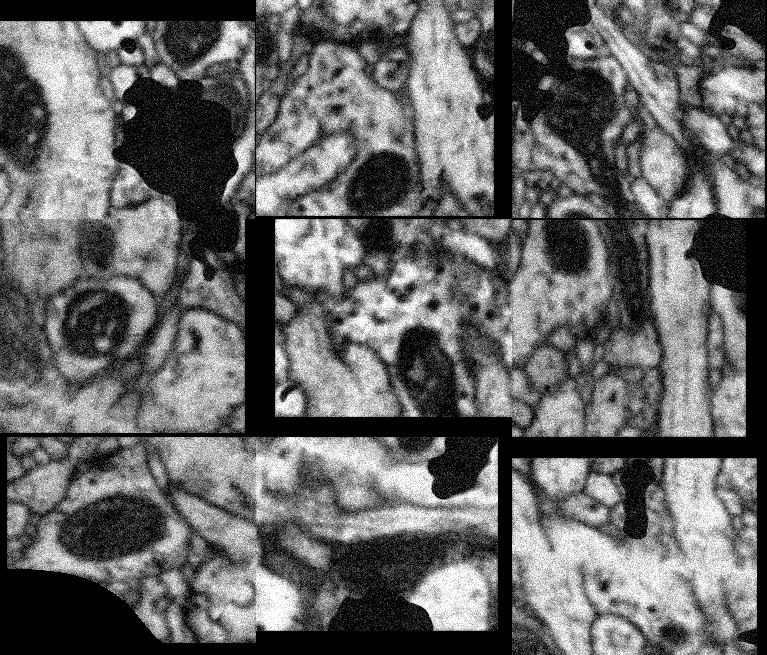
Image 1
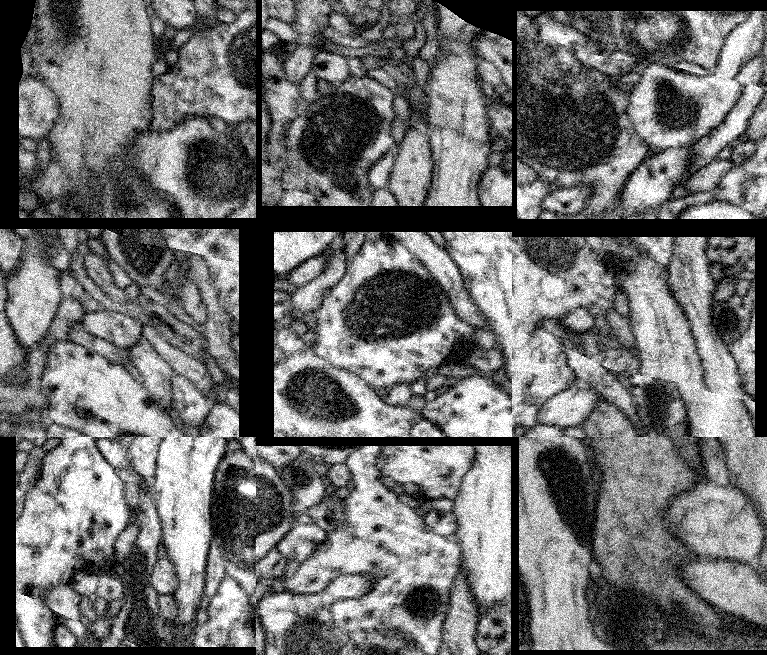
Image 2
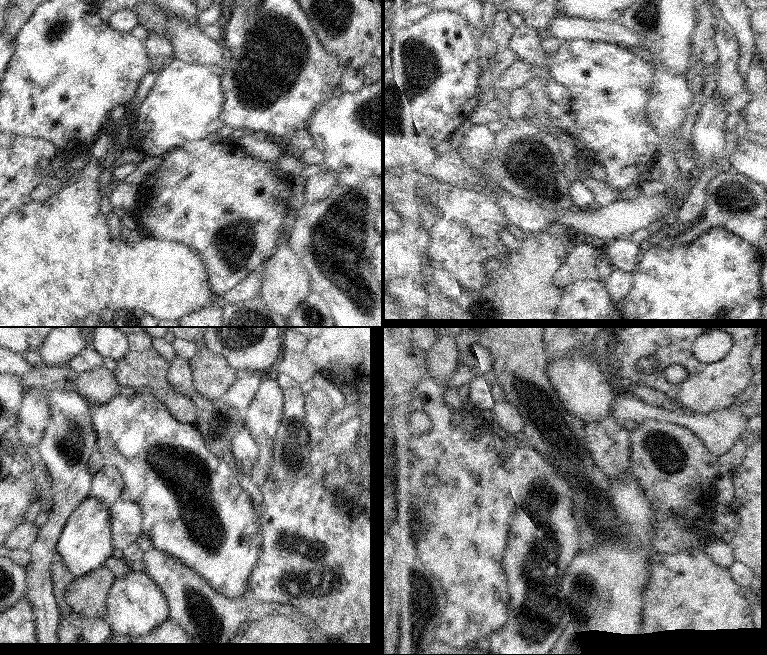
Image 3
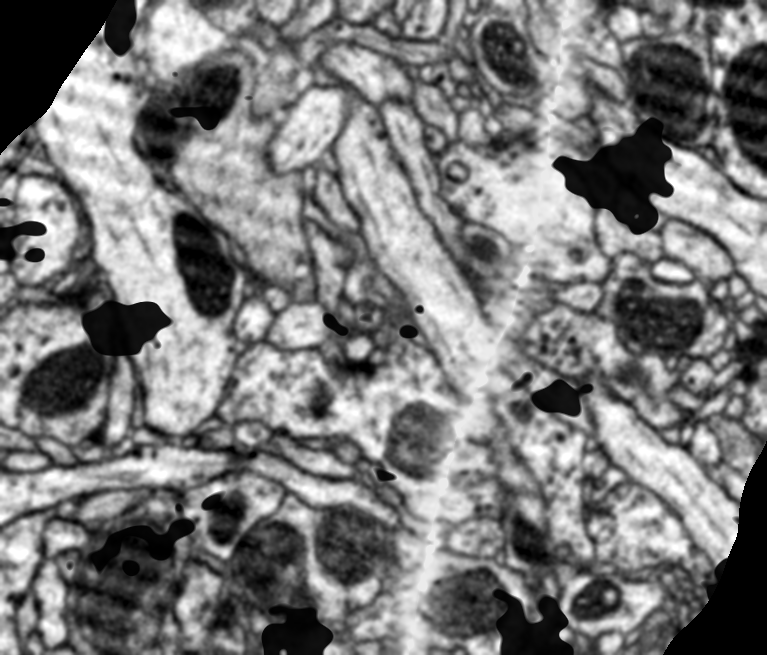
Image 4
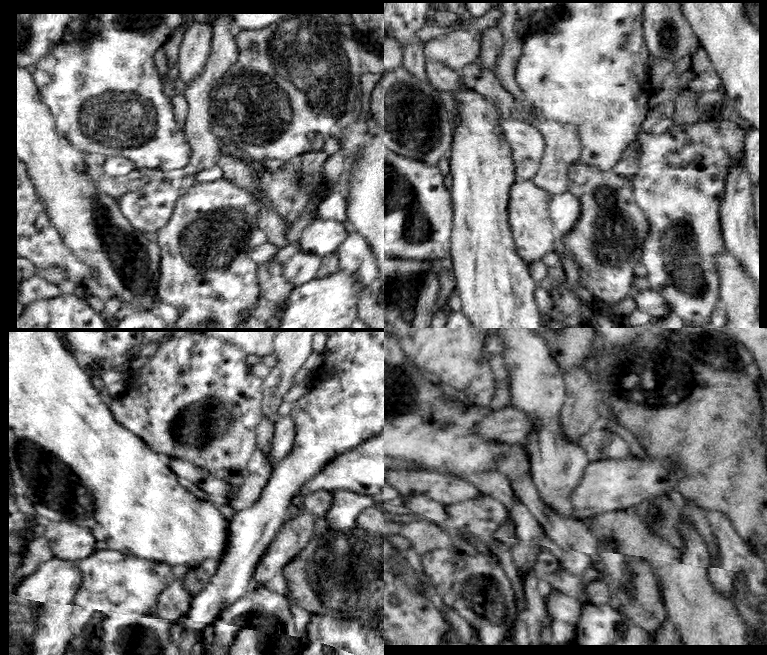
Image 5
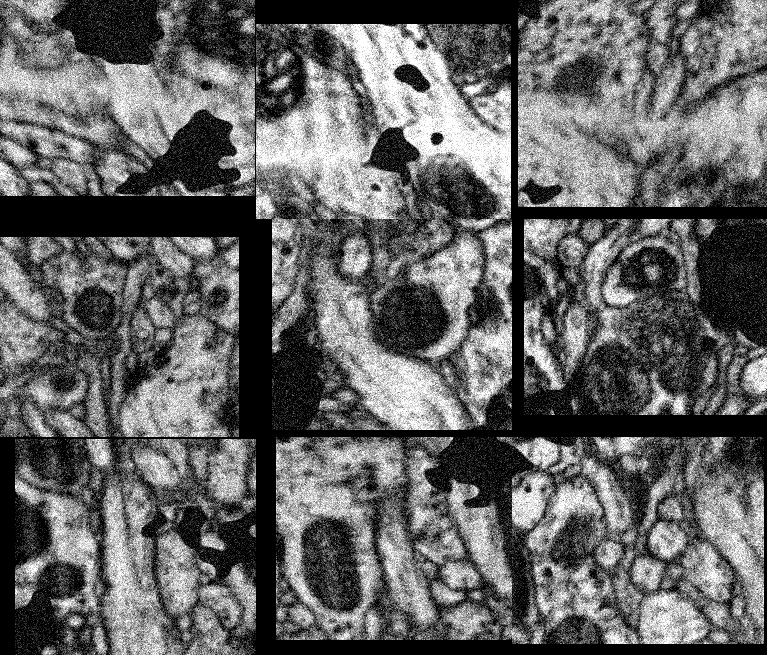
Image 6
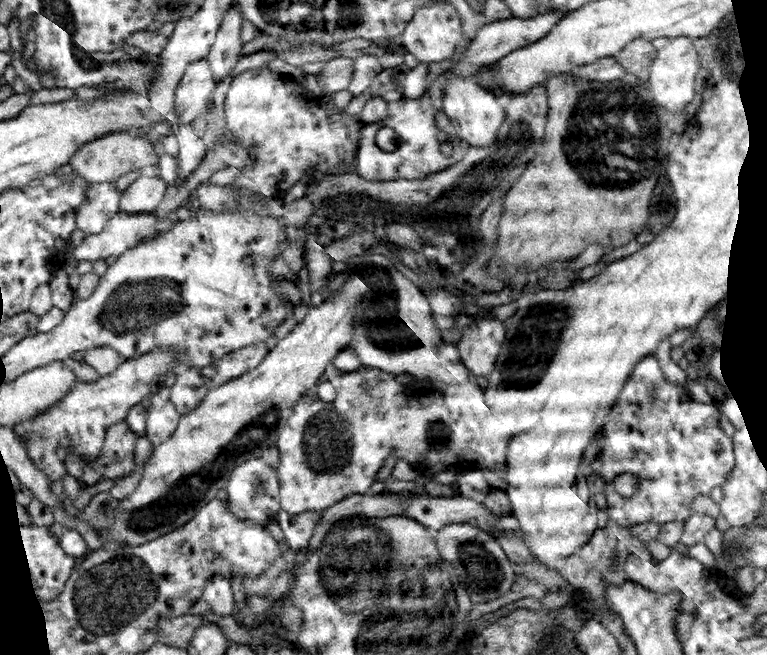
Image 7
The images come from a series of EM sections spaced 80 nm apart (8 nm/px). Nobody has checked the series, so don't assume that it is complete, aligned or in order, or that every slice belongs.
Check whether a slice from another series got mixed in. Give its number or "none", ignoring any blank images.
3

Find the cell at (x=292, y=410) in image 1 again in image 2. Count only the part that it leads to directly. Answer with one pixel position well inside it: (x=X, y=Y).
(x=568, y=407)

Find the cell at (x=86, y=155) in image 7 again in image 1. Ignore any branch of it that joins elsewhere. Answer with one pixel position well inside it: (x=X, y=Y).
(x=663, y=164)

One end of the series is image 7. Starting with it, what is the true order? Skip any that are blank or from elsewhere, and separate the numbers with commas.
7, 6, 5, 4, 2, 1

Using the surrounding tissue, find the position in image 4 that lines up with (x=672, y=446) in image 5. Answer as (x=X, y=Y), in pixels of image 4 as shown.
(x=266, y=136)

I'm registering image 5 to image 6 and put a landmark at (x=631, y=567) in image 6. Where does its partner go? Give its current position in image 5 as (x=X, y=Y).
(x=279, y=263)

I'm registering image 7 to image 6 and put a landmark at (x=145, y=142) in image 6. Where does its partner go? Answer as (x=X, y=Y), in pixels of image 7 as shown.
(x=474, y=47)

